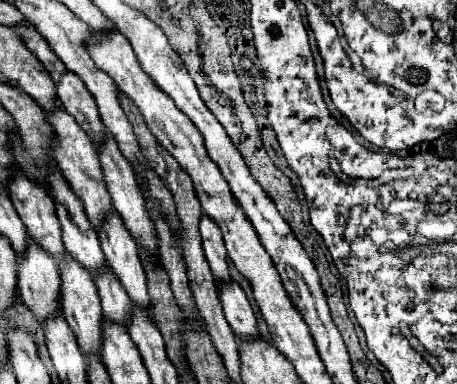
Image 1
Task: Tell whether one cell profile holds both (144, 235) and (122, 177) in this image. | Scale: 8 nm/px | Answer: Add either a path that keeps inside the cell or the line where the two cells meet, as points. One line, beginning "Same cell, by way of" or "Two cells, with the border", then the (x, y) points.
Same cell, by way of (135, 207)

